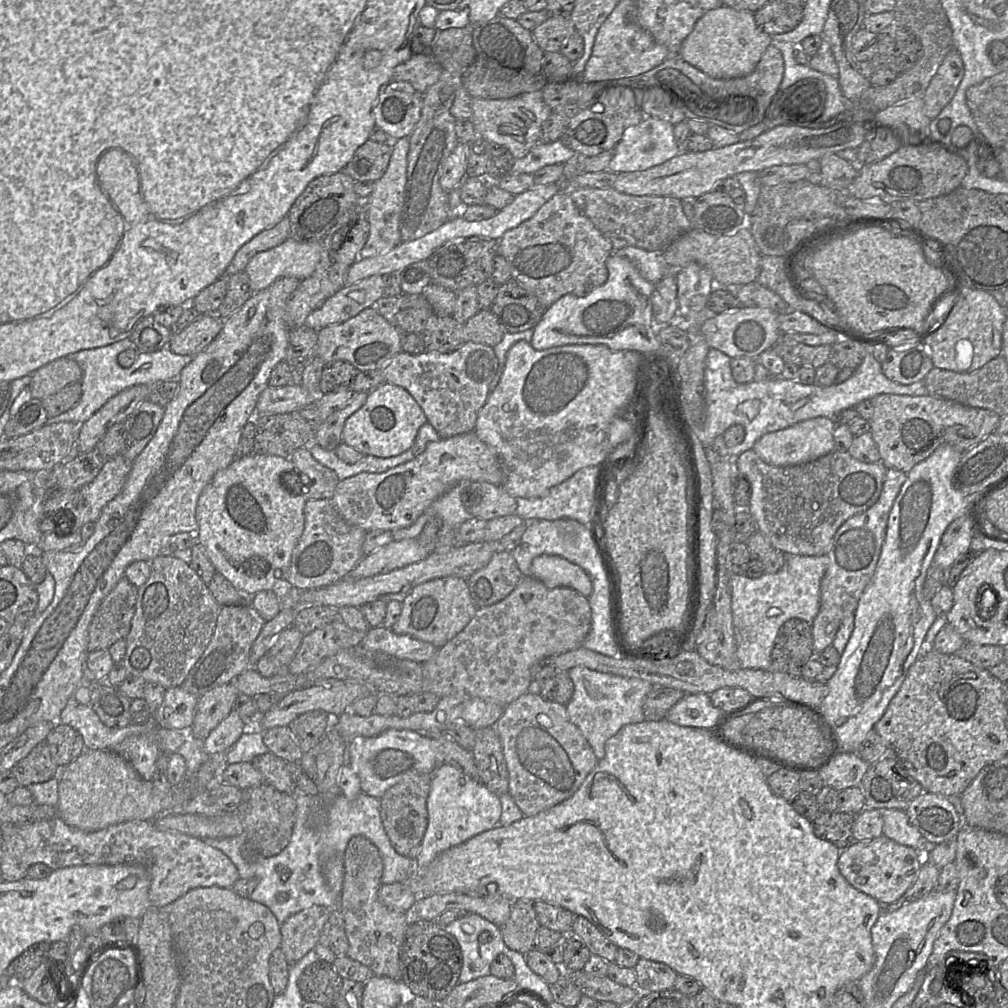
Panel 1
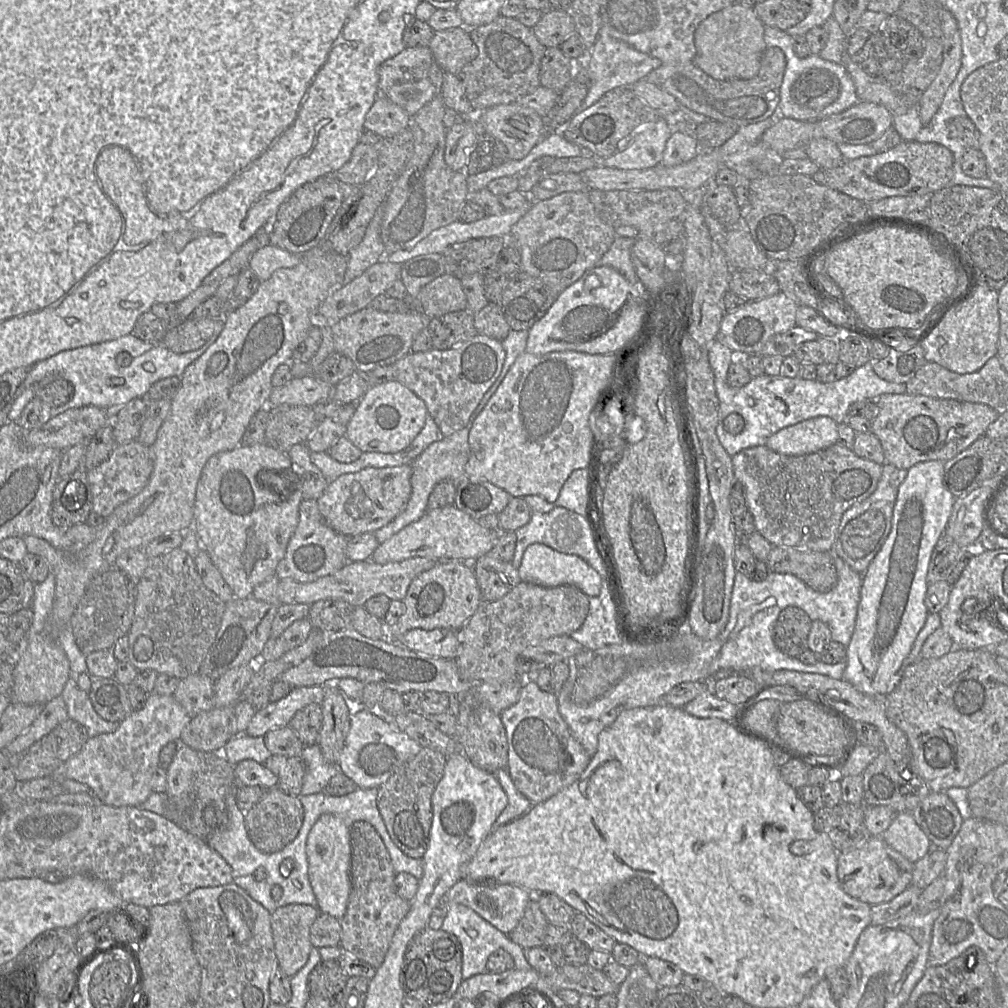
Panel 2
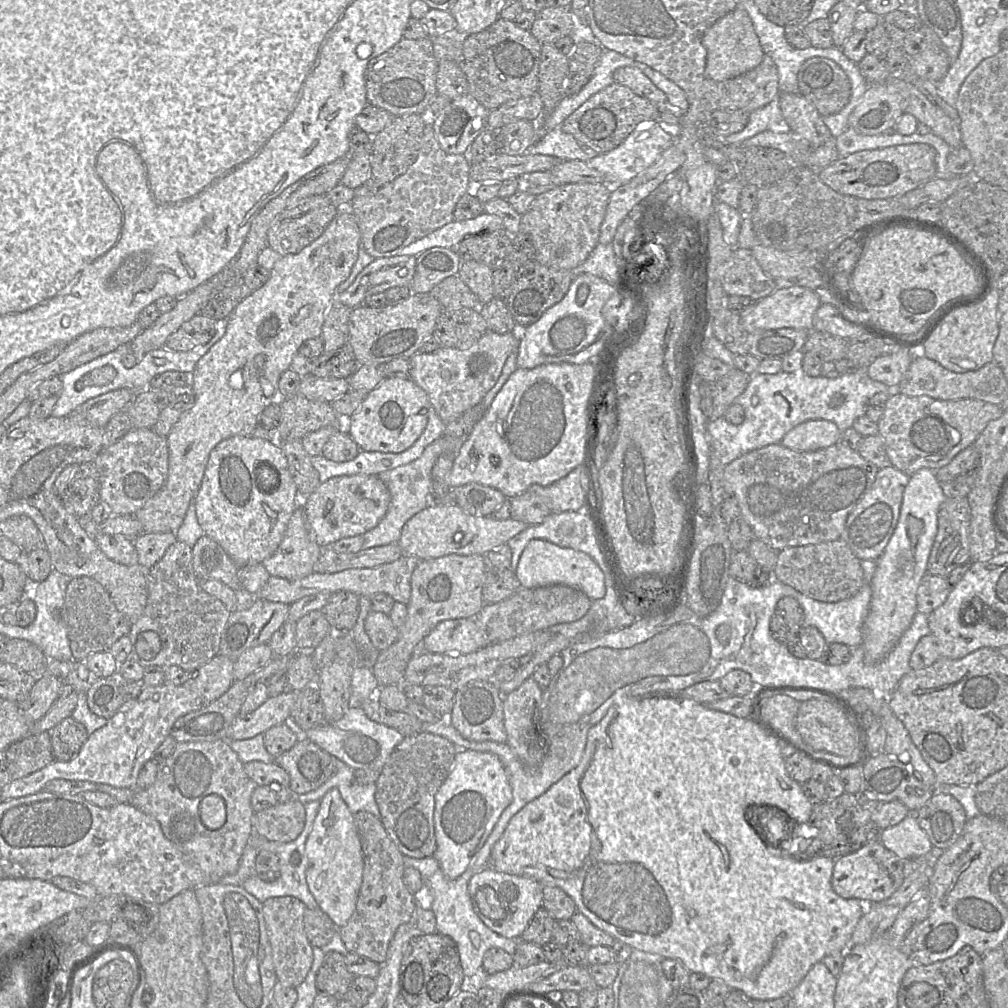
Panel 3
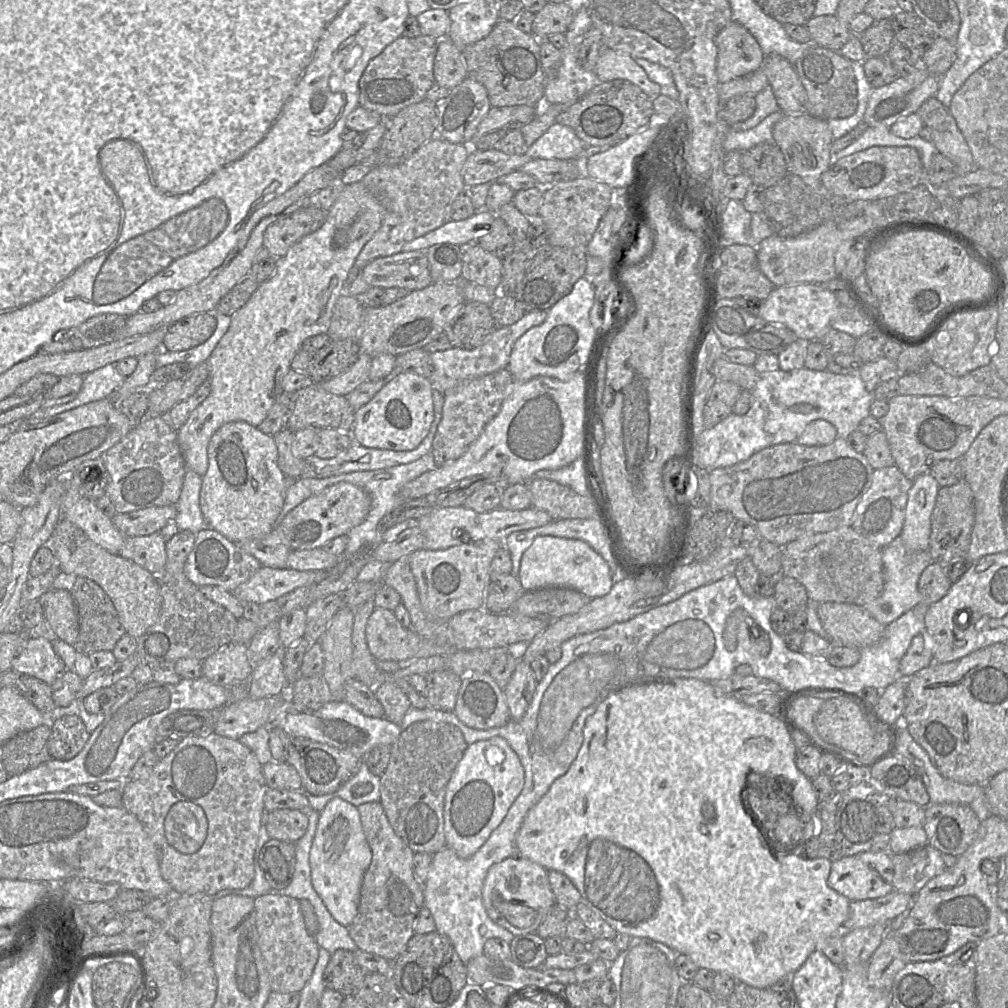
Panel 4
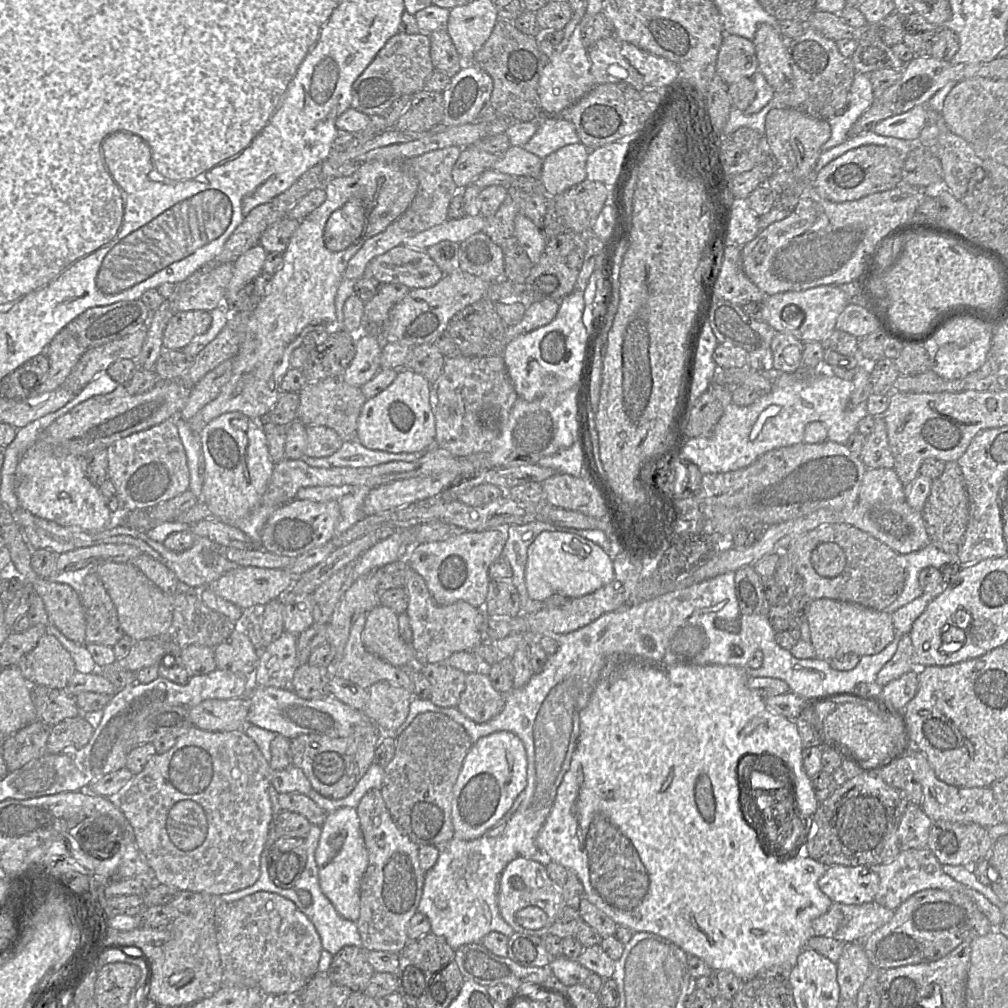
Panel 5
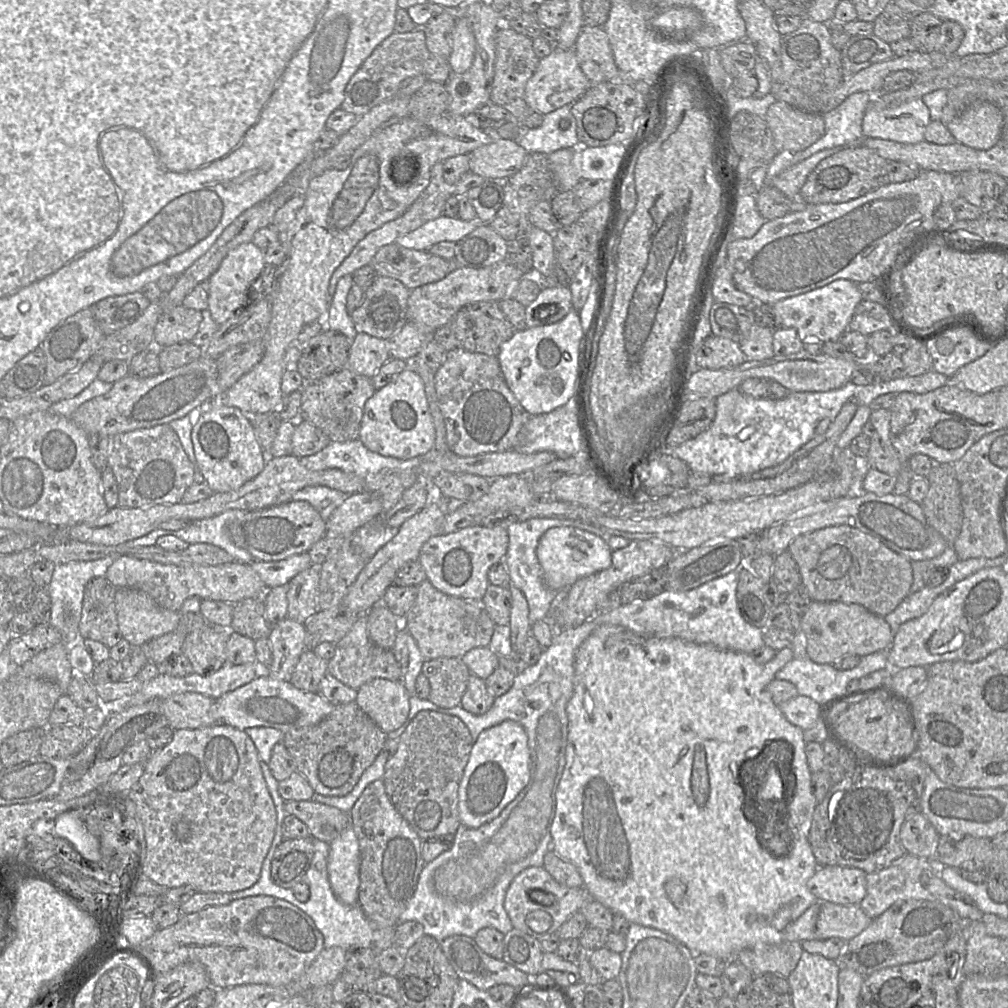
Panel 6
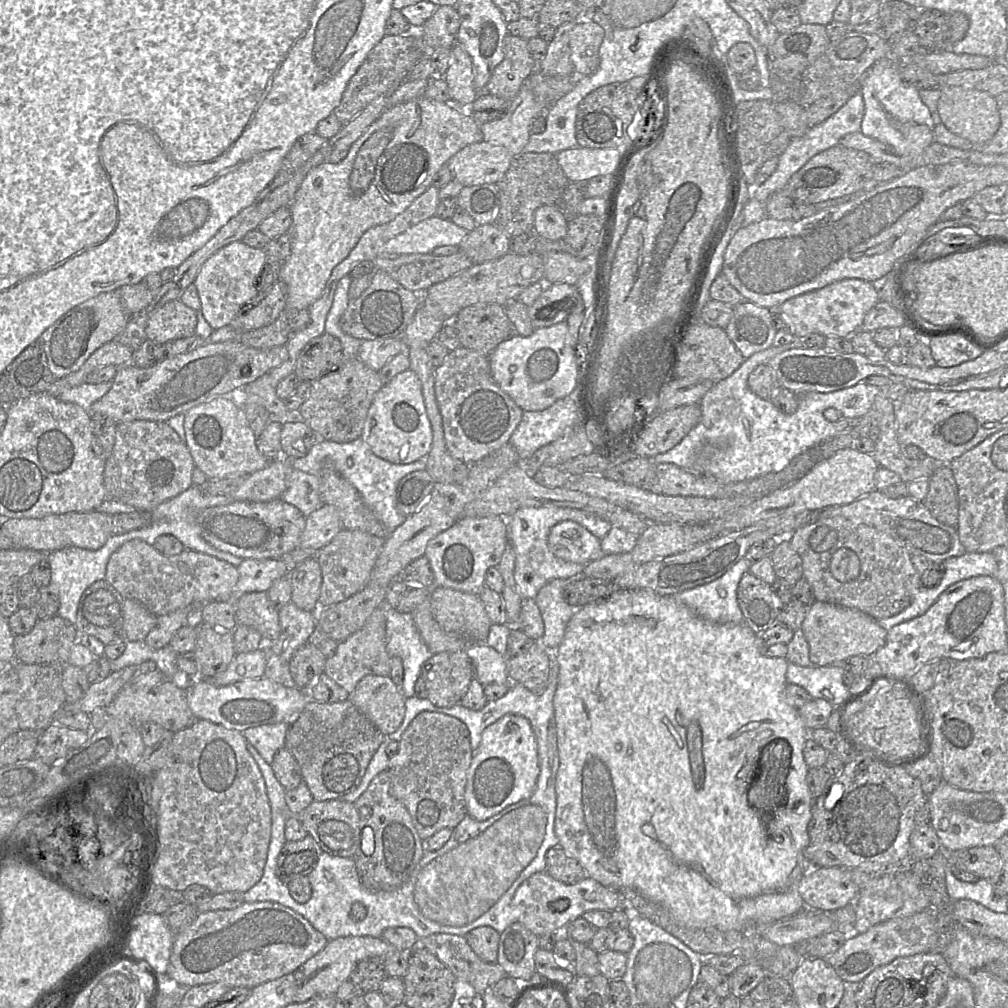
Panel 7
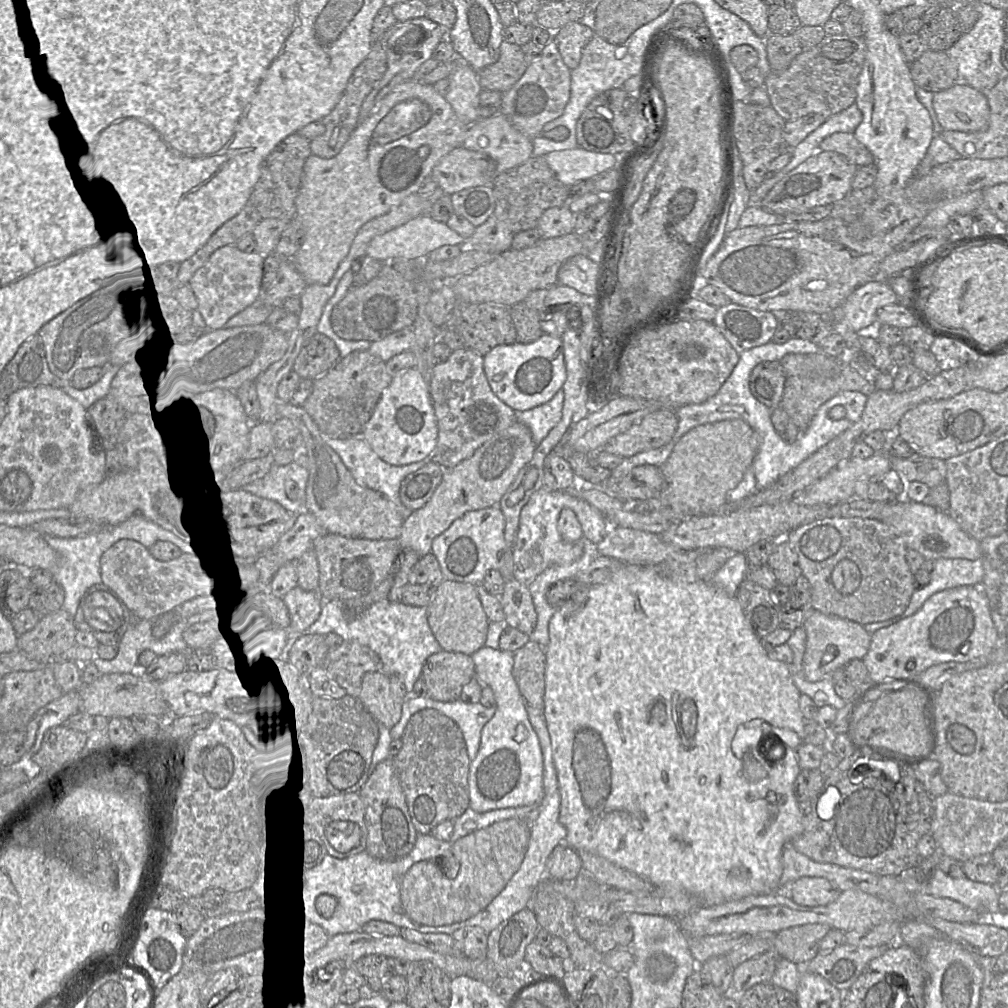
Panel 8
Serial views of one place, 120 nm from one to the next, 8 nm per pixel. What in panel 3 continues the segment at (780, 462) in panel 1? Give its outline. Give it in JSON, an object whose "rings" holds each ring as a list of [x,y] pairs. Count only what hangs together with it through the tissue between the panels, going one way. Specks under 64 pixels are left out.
{"rings":[[[813,419],[792,428],[780,443],[795,451],[815,451],[827,448],[840,440],[841,431],[835,423]]]}

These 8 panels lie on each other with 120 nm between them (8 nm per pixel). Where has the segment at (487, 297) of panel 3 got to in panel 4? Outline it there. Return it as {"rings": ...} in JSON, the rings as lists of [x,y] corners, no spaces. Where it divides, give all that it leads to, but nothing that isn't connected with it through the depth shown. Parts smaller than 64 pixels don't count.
{"rings":[[[477,244],[460,245],[461,279],[496,289],[502,281],[502,260]]]}

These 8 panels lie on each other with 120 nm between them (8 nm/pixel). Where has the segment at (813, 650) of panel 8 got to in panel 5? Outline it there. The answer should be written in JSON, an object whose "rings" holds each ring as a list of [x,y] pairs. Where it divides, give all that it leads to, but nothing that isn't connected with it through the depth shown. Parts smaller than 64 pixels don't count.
{"rings":[[[814,599],[810,603],[806,619],[809,625],[810,642],[815,651],[814,658],[820,660],[830,661],[850,653],[859,657],[875,655],[895,638],[895,628],[889,613],[846,601]]]}

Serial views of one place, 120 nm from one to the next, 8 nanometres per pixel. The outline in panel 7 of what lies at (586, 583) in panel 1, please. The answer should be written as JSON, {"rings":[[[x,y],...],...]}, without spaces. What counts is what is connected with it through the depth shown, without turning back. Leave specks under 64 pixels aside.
{"rings":[[[563,521],[551,528],[550,551],[568,562],[587,564],[604,555],[601,540],[575,521]]]}

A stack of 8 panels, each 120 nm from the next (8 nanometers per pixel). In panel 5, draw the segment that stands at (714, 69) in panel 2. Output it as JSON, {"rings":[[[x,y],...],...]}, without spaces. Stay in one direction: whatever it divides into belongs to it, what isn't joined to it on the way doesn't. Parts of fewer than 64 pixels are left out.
{"rings":[[[725,34],[716,61],[716,74],[728,85],[742,78],[752,78],[758,60],[752,40]]]}

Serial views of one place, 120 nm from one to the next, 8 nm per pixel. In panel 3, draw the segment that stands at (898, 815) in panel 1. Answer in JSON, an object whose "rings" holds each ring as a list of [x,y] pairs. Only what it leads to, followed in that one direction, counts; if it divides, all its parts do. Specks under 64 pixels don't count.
{"rings":[[[910,813],[899,824],[882,830],[880,842],[903,860],[927,857],[932,849],[929,837],[920,827],[914,813]]]}

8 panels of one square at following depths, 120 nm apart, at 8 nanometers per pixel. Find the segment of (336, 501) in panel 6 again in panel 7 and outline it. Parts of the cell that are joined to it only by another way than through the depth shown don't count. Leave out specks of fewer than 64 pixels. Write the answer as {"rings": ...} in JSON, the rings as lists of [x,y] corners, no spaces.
{"rings":[[[291,467],[289,487],[280,499],[297,507],[306,517],[321,508],[320,478]]]}

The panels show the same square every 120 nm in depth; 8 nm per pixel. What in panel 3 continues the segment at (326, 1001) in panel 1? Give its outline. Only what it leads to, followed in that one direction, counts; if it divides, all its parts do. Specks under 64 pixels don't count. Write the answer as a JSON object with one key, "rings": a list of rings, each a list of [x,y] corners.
{"rings":[[[338,952],[325,954],[316,975],[318,993],[326,993],[337,1000],[345,1000],[355,976],[350,973],[345,964],[345,956]]]}

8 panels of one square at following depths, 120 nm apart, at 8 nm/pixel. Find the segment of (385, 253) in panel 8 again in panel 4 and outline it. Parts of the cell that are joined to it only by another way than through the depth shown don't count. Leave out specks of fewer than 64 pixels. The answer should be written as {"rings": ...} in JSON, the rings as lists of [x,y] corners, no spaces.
{"rings":[[[488,209],[478,210],[473,216],[465,220],[452,220],[423,236],[405,243],[402,251],[426,251],[430,246],[442,243],[458,246],[472,244],[491,231],[494,219],[495,213]]]}

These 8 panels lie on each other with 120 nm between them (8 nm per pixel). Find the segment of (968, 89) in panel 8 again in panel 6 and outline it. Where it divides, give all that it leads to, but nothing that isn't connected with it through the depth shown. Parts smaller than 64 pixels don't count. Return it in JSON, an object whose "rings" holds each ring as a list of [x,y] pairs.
{"rings":[[[979,100],[970,104],[946,127],[957,143],[988,150],[1001,139],[1003,113],[995,104]]]}

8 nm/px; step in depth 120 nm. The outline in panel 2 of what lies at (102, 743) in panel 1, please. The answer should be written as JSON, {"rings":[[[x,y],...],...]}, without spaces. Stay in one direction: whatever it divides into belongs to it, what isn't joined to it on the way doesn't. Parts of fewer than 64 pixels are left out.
{"rings":[[[76,675],[69,677],[61,696],[67,706],[68,718],[82,724],[88,737],[111,733],[117,729],[119,723],[104,720],[96,713],[88,693],[79,688]]]}

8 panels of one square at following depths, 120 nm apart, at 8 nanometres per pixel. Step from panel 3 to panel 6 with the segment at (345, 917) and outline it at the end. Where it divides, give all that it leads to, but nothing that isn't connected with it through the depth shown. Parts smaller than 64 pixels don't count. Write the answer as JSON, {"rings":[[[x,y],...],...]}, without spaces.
{"rings":[[[346,827],[329,849],[327,872],[332,891],[343,904],[358,904],[360,850],[353,827]]]}

